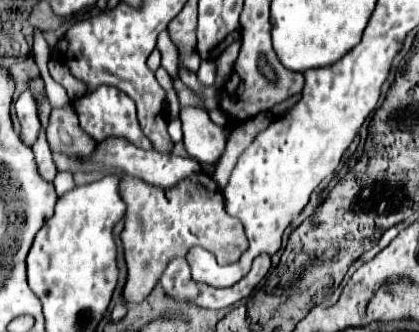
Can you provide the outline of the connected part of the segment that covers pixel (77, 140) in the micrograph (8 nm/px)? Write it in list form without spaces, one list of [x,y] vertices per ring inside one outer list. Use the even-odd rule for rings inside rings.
[[[72,103],[52,109],[46,137],[52,151],[58,149],[76,157],[86,157],[86,153],[92,153],[96,145],[96,141],[90,141],[90,136],[80,129],[78,115]]]

